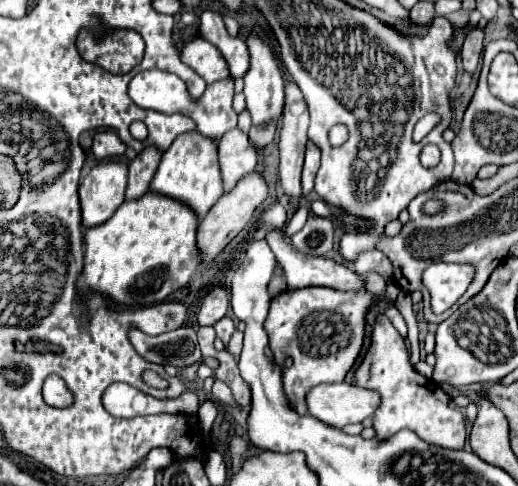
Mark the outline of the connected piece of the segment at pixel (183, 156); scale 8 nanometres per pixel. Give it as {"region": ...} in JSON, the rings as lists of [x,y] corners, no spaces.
{"region":[[[198,131],[178,135],[178,139],[162,153],[162,161],[150,183],[150,191],[174,197],[190,205],[202,219],[210,211],[210,207],[224,195],[224,183],[220,179],[220,161],[216,155],[216,139],[208,139]]]}

